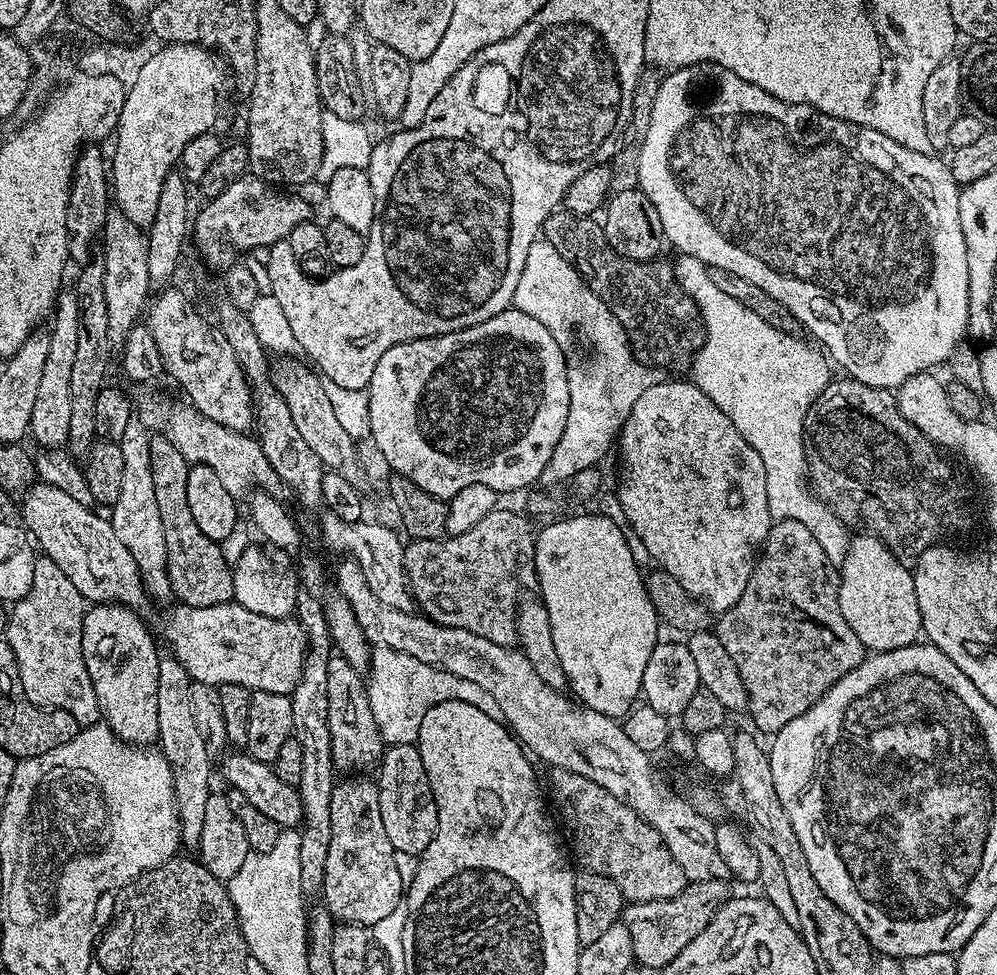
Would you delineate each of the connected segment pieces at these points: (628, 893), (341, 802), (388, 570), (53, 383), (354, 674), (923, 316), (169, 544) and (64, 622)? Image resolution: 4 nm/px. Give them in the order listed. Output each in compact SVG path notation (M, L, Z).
M552 768L552 798L560 811L559 823L568 828L572 836L572 848L583 867L594 874L602 874L610 878L622 890L625 901L645 904L651 900L669 900L681 895L686 881L678 862L670 854L670 850L662 842L658 830L654 830L628 804L623 804L614 794L602 790L598 782L590 778L582 778L582 774L574 774L570 770Z
M364 778L341 779L330 798L330 854L326 854L322 904L333 921L374 926L401 907L406 882L382 823L379 783L375 779L360 779Z
M327 511L321 516L320 536L324 539L325 546L332 552L344 552L340 554L358 564L362 570L362 578L366 578L366 586L370 586L370 594L374 594L374 598L378 598L382 606L391 606L393 610L415 613L416 600L408 588L408 579L404 569L406 544L401 533L395 527L392 529L384 524L375 524L371 518L358 522L342 522L342 518Z
M64 290L57 295L54 305L53 328L50 328L50 355L42 369L38 395L34 402L34 414L30 429L31 439L40 443L41 449L64 448L70 434L70 378L74 375L74 361L78 354L78 298L75 291Z
M334 654L326 666L326 698L330 706L330 746L332 747L332 764L337 773L360 774L363 768L377 763L384 755L386 747L380 737L378 724L374 722L374 712L370 710L368 686L365 677L346 658Z
M691 64L685 68L669 71L664 76L662 86L658 86L658 94L654 98L654 110L646 117L646 124L648 124L648 129L645 127L642 132L644 141L640 147L640 161L638 162L638 178L640 179L638 187L641 192L646 194L646 198L650 198L650 202L654 202L654 210L658 210L658 218L662 218L664 239L671 247L673 244L677 248L675 250L677 253L698 258L701 262L707 264L709 269L730 270L730 274L739 274L740 277L747 278L749 282L754 282L754 286L766 290L766 294L770 294L770 298L778 298L778 302L782 302L782 306L786 306L786 310L790 310L790 314L794 314L794 318L800 325L812 331L813 337L811 336L811 339L819 342L823 351L835 363L837 360L848 371L845 373L851 379L862 382L866 386L896 390L899 389L902 382L906 382L911 376L917 376L919 372L936 370L939 364L947 365L951 361L956 352L956 347L969 335L970 274L968 273L968 259L966 258L966 238L962 234L962 222L960 221L960 193L962 188L961 185L956 183L952 169L945 161L943 164L942 161L935 160L935 155L910 150L894 138L886 138L886 134L878 134L878 130L863 128L848 120L839 120L830 114L818 111L817 108L810 107L808 104L782 102L778 98L766 94L766 90L758 90L758 86L754 86L754 82L746 82L746 78L738 78L738 74L734 74L734 70L726 70L726 66L718 66L717 64Z
M156 438L153 439L150 446L150 466L154 474L154 494L158 498L158 514L162 514L162 530L166 534L166 558L168 559L168 573L173 597L177 601L186 601L199 608L229 603L232 600L233 565L226 562L219 543L206 538L206 534L202 534L202 530L198 530L198 525L194 523L194 518L190 514L190 506L186 506L186 478L190 467L188 460L182 458L182 454L178 454L178 450L174 450L170 441Z
M40 554L34 566L34 582L30 590L21 600L11 605L12 613L8 616L8 633L6 639L14 650L14 658L18 662L18 674L22 682L22 690L30 702L41 708L57 708L66 710L82 726L95 724L101 719L98 698L94 694L94 686L90 682L90 674L86 670L86 662L82 658L82 622L86 611L86 601L78 594L78 586L62 574L61 568L54 566L50 557Z

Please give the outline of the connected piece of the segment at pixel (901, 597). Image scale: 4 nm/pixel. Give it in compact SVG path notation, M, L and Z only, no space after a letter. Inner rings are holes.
M863 534L853 535L848 544L848 553L838 566L838 606L842 610L842 618L850 622L850 630L858 634L869 653L889 652L902 646L910 646L921 639L920 611L918 610L918 594L914 594L914 578L912 569L902 566L898 558L880 541L879 536Z

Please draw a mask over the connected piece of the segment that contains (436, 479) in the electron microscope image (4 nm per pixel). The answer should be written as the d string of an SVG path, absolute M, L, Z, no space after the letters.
M507 308L502 314L494 314L494 318L486 318L486 322L478 322L469 328L463 328L450 334L431 336L421 340L402 342L398 346L390 346L382 358L378 358L378 366L374 366L374 374L366 389L368 397L368 430L370 440L376 443L380 456L392 467L391 471L398 476L410 478L414 486L426 490L426 494L434 494L439 500L451 501L462 486L490 486L497 494L516 492L519 488L528 488L535 480L543 477L546 466L552 460L554 446L560 444L562 430L566 430L566 414L570 410L570 386L568 385L568 360L562 349L561 341L538 322L530 314L522 314L519 308Z

